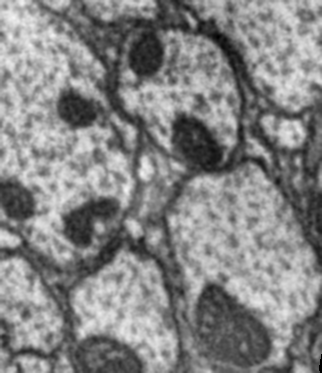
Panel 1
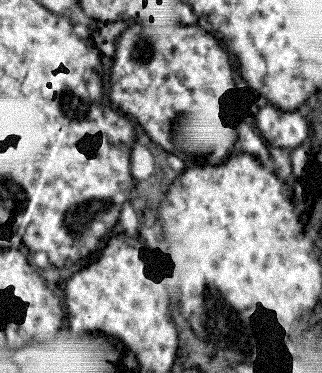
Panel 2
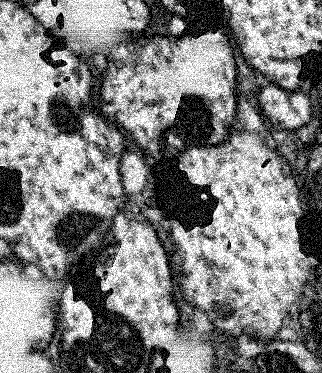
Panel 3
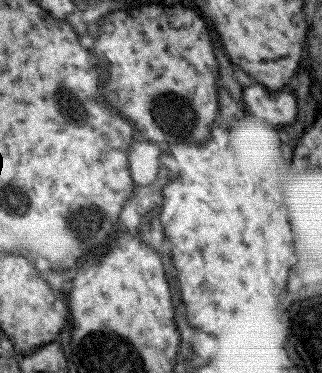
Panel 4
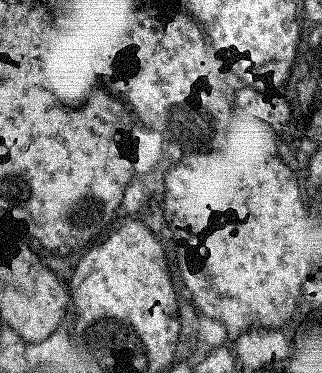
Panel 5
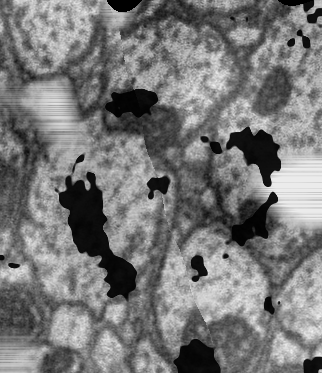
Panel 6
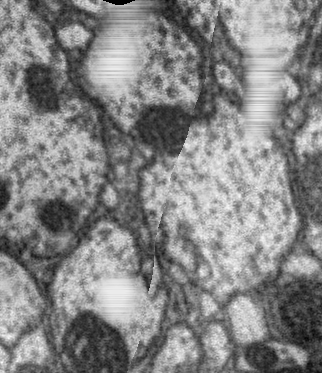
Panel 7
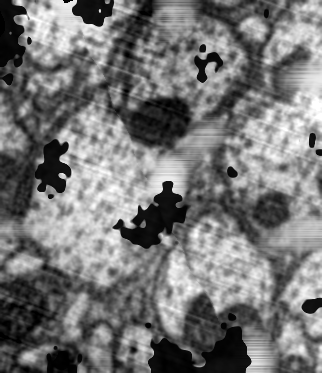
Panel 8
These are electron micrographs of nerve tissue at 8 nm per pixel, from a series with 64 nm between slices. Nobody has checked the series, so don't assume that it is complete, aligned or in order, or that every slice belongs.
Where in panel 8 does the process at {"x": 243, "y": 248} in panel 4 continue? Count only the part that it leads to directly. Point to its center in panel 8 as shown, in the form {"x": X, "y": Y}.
{"x": 98, "y": 182}

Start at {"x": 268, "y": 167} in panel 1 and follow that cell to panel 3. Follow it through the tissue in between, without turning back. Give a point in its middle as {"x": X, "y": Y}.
{"x": 253, "y": 121}

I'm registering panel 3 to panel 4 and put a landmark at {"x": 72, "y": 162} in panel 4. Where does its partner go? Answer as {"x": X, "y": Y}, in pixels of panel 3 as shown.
{"x": 59, "y": 166}

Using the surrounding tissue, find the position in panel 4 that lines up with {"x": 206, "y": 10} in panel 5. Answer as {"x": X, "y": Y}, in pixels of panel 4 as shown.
{"x": 211, "y": 1}

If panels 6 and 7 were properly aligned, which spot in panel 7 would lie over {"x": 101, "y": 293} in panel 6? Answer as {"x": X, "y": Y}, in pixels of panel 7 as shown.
{"x": 220, "y": 289}

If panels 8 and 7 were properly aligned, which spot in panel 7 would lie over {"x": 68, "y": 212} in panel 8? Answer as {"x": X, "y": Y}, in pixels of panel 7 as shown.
{"x": 251, "y": 209}

